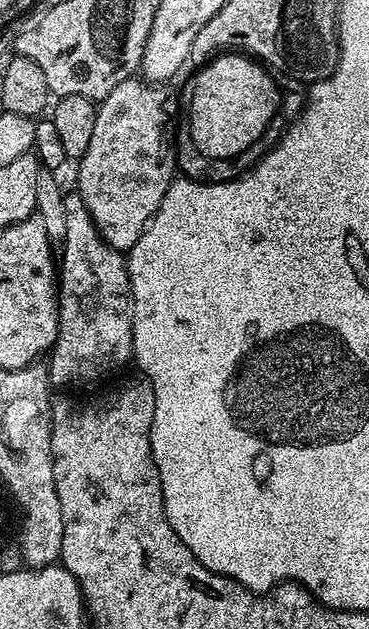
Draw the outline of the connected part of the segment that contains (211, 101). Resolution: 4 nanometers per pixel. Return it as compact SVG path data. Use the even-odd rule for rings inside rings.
M220 53L210 61L203 64L194 72L195 80L191 83L191 104L187 107L187 127L186 130L193 137L193 141L197 145L197 149L201 149L201 153L205 153L214 159L231 159L237 153L241 153L245 149L249 149L249 145L253 145L257 141L257 137L261 137L261 133L265 133L265 129L280 114L279 111L279 87L271 80L272 72L268 70L262 62L256 61L254 58L248 57L243 53Z

